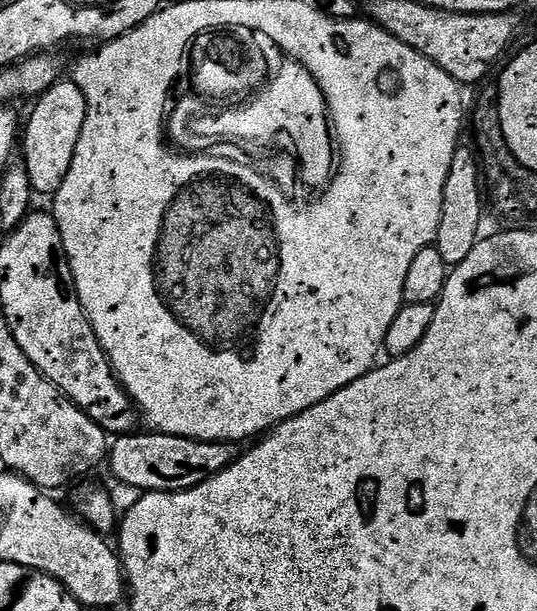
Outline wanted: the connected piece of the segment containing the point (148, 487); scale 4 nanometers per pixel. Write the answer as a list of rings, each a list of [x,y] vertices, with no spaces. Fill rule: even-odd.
[[[133,432],[120,435],[110,445],[112,473],[124,485],[144,493],[180,493],[194,487],[232,464],[238,456],[235,444],[226,441],[199,441],[169,433]]]

